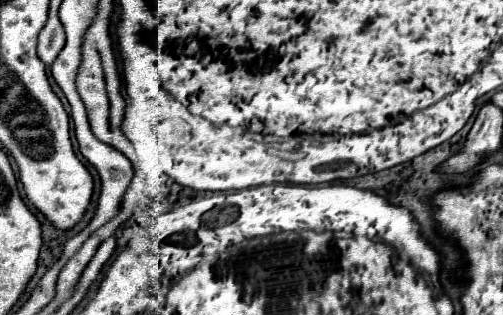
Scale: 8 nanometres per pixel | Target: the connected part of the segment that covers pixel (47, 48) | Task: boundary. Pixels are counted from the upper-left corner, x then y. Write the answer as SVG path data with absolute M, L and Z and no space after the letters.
M48 19L44 29L38 35L38 57L44 65L50 65L56 55L62 51L64 43L64 29L60 19Z

